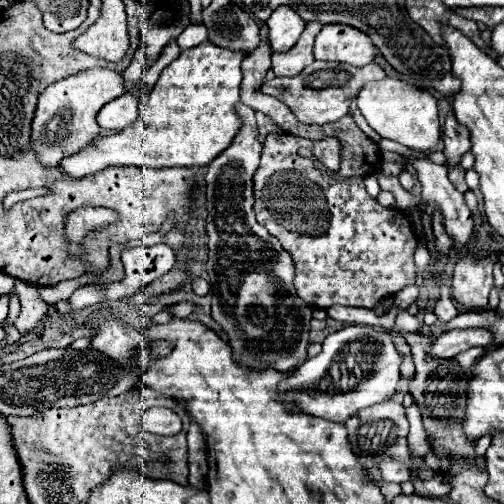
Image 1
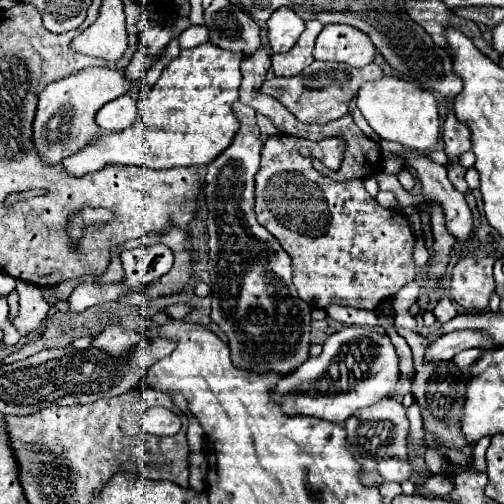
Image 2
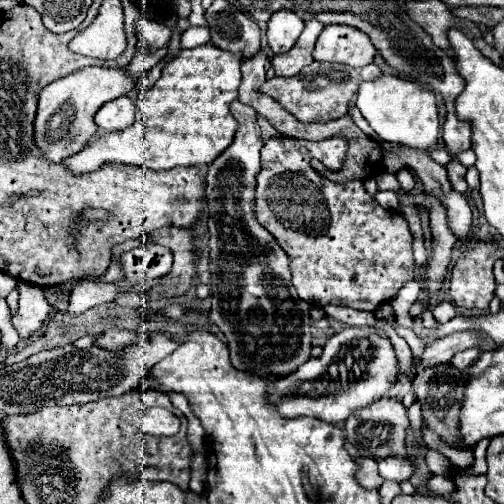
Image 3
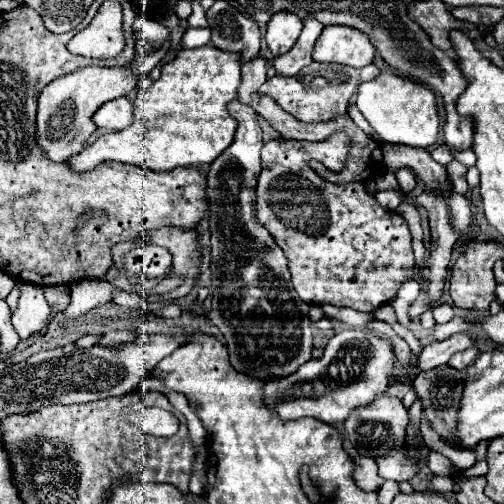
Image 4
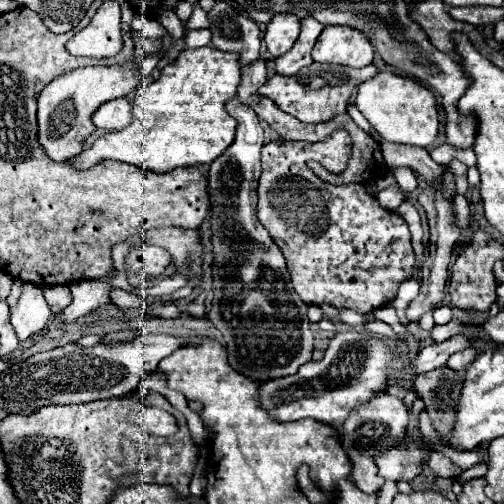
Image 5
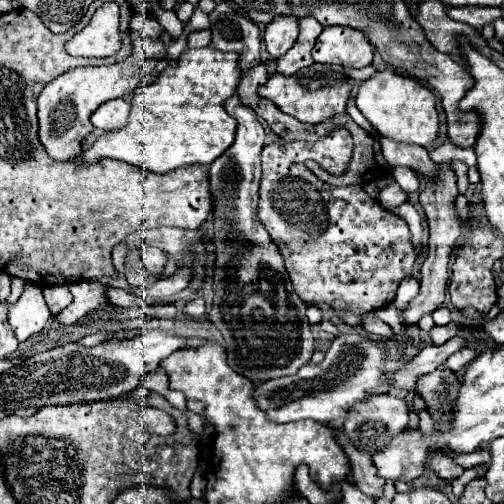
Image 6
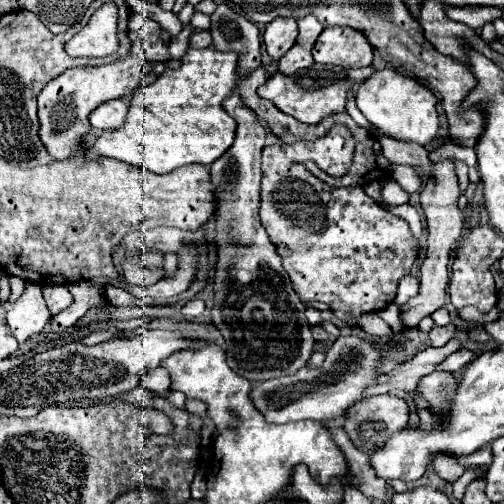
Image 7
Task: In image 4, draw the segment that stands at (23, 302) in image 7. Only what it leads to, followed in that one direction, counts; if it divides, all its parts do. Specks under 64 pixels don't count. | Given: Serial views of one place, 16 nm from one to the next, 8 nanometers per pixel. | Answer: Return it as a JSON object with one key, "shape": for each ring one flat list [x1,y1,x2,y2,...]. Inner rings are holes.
{"shape":[[20,284,20,300,12,314,12,326,20,338,28,338,46,326,46,298,40,286]]}

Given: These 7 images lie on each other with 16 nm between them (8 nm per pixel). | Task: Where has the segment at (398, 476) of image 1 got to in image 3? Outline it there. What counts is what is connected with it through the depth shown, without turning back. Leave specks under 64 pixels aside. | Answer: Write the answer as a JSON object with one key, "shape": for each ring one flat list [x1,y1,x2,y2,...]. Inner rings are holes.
{"shape":[[384,458,378,462,378,470,380,470,380,476,384,480,394,480,394,482,404,482,404,480,410,480,414,468,412,468,412,462,410,460,402,460,402,458]]}

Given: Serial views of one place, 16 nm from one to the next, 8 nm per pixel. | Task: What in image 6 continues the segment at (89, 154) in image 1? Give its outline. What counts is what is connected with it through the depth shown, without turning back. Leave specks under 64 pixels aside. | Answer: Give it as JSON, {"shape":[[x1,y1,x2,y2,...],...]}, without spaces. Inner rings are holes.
{"shape":[[212,46,182,52,176,66,166,66,158,76,158,80,138,88,136,98,132,102,132,114,128,126,124,126,122,130,104,132,94,142,94,146,86,148,78,156,78,164,86,168,98,160,112,158,112,160,140,166,156,174,170,172,174,168,190,166,190,164,212,164,234,142,236,120,226,112,224,102,236,94,238,82,240,82,240,66,238,66,236,52,220,52]]}

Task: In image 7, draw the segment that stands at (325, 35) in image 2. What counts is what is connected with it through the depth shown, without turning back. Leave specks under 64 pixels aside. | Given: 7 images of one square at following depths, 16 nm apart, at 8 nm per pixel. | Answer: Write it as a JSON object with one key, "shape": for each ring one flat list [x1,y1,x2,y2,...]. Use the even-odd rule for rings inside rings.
{"shape":[[328,26,318,36,312,50,314,62,318,64,338,64,342,68,364,68,372,64,374,48,354,28]]}

